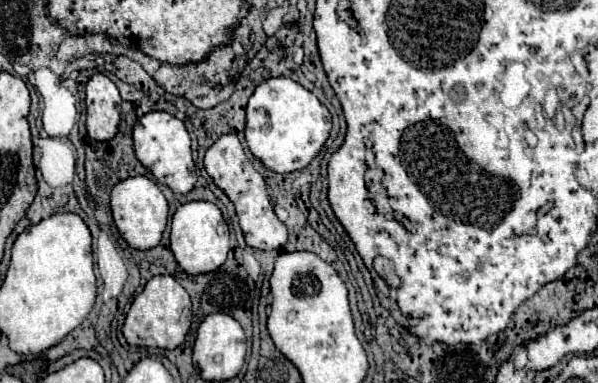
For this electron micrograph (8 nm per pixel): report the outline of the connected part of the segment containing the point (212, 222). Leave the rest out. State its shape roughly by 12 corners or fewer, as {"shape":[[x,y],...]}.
{"shape":[[191,201],[171,221],[185,273],[219,269],[229,227],[217,205]]}

